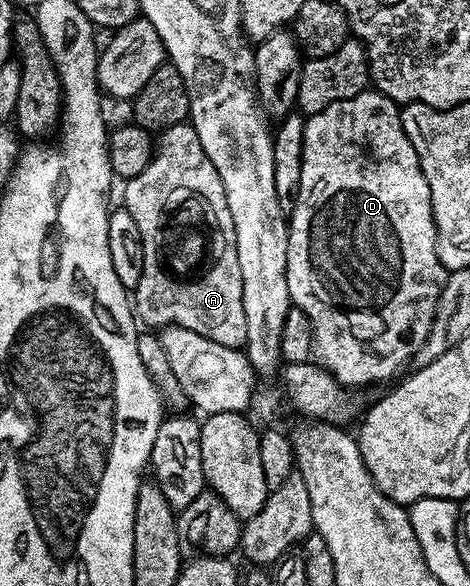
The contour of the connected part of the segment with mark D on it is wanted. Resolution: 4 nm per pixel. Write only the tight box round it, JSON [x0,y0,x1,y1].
[286,90,449,389]

